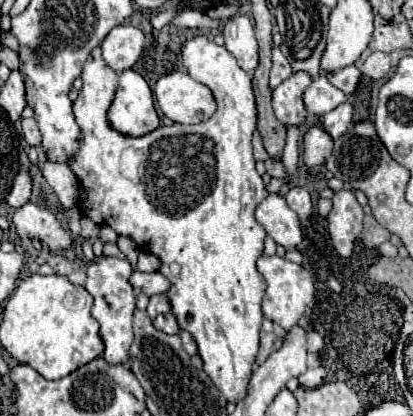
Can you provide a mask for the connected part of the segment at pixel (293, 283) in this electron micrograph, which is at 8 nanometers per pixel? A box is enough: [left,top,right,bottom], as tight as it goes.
[257,256,315,330]

